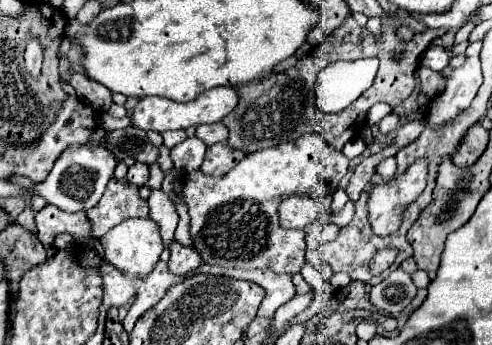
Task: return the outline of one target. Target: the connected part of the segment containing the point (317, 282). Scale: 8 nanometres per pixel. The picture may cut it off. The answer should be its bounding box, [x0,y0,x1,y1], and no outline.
[290,263,332,325]

